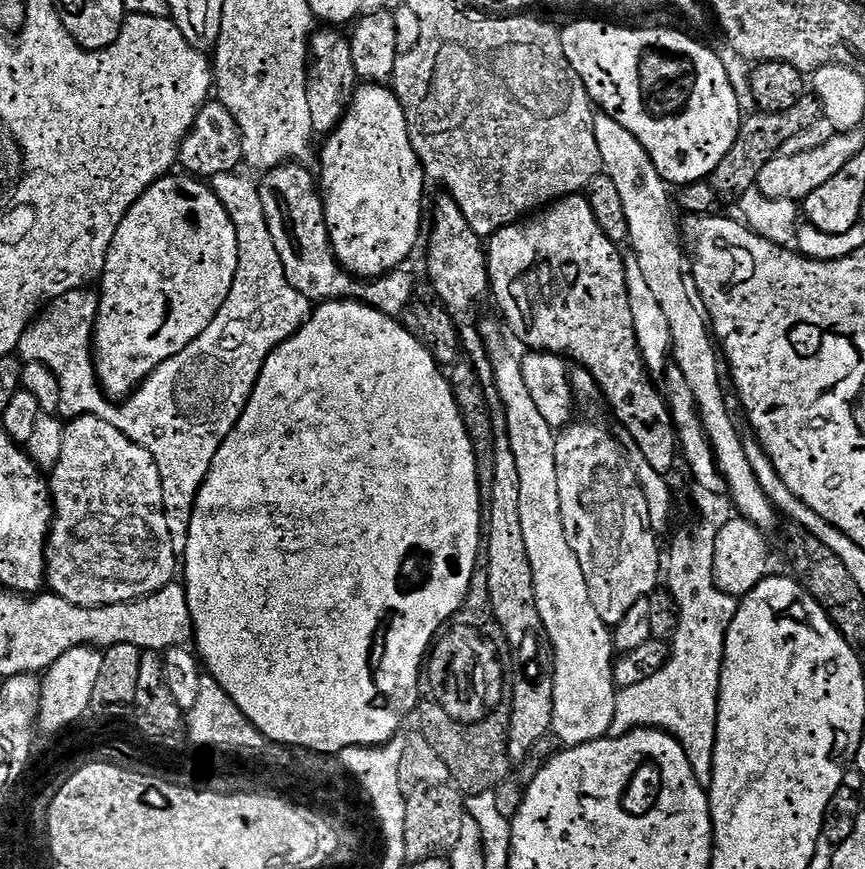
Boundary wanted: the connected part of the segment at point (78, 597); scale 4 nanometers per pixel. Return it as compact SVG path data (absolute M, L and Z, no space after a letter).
M80 414L77 415L77 420L67 425L64 429L64 442L62 444L61 457L55 462L55 467L50 472L50 487L52 490L52 497L54 499L54 521L52 524L52 530L48 538L48 575L46 577L47 585L51 588L51 591L57 596L66 598L66 602L74 602L78 606L83 608L101 608L103 604L125 604L131 600L143 600L146 596L153 596L155 592L162 590L167 587L168 584L173 583L177 579L178 573L182 568L182 552L178 547L176 549L176 532L172 529L172 524L168 521L168 504L164 501L164 476L165 473L162 471L162 465L152 456L152 451L144 447L143 444L133 440L132 437L128 436L122 430L118 430L113 426L111 419L105 418L100 414Z

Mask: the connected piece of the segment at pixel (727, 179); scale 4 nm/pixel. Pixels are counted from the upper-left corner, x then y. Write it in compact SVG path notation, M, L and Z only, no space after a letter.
M809 94L784 112L757 113L741 123L740 136L734 147L712 172L710 183L713 188L721 190L723 195L725 193L736 198L755 187L762 169L785 149L787 142L810 130L824 118L824 107L818 96Z

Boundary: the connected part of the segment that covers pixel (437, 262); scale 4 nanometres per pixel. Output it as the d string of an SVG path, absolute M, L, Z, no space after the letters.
M452 196L442 197L436 208L436 226L432 230L432 245L428 248L428 272L436 283L435 295L453 313L459 314L470 311L475 304L487 298L488 256L480 245L479 234L472 229L473 221L466 215L457 197Z

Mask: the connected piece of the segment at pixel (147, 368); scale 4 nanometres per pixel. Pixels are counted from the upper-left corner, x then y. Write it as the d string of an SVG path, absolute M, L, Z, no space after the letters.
M169 174L163 176L161 180L152 184L144 195L140 196L138 202L134 202L134 206L118 226L112 248L108 252L108 261L104 267L102 277L104 292L101 291L99 293L100 314L96 317L94 369L96 368L97 374L100 375L100 384L105 388L103 391L109 397L120 396L119 398L127 398L131 396L156 369L163 367L167 360L174 358L182 350L186 350L186 346L190 346L190 342L194 342L199 338L210 326L210 322L214 322L214 318L223 310L224 304L230 298L232 287L236 285L236 275L240 269L241 242L240 233L235 221L232 220L231 212L225 207L224 201L220 196L213 189L211 192L204 185L207 183L203 179L197 178L192 174L183 174L184 176L176 175Z

